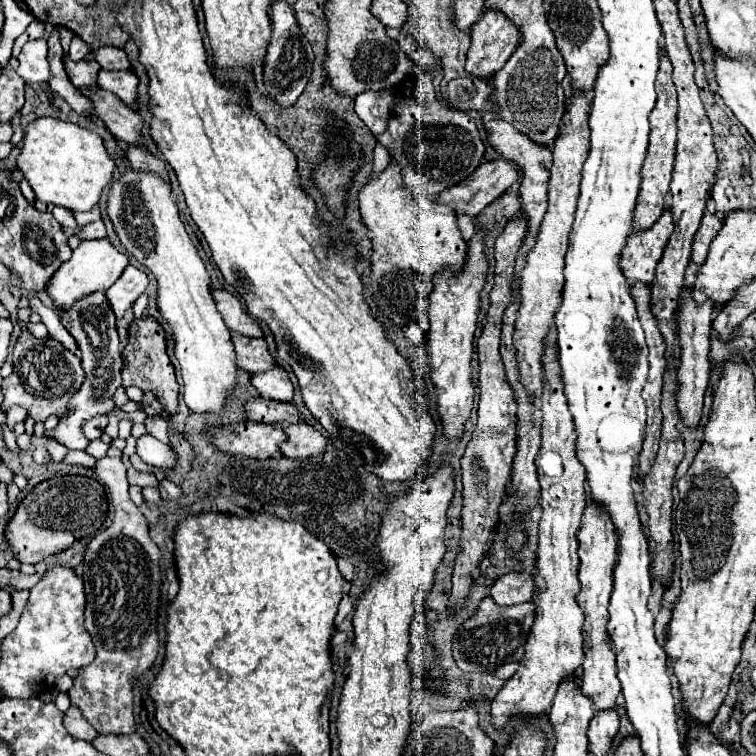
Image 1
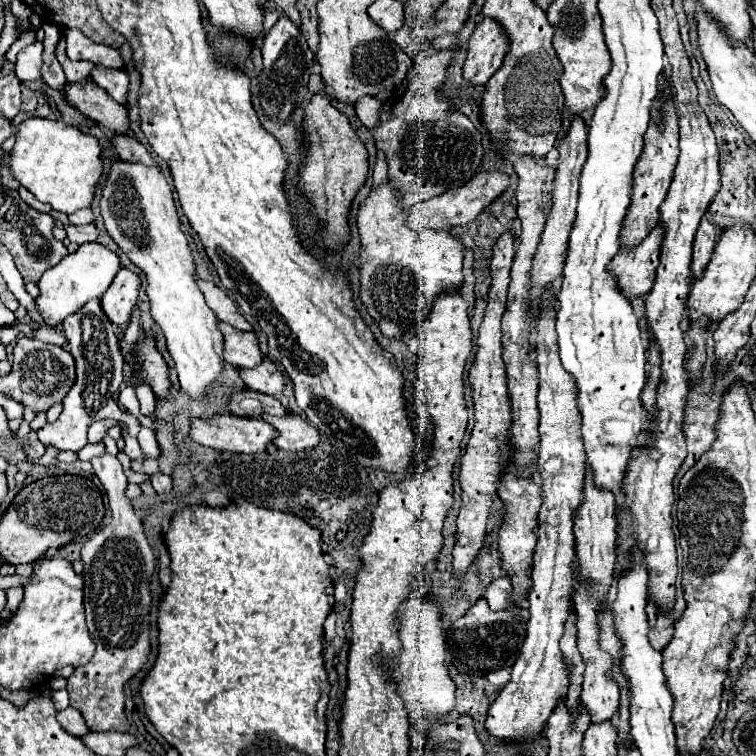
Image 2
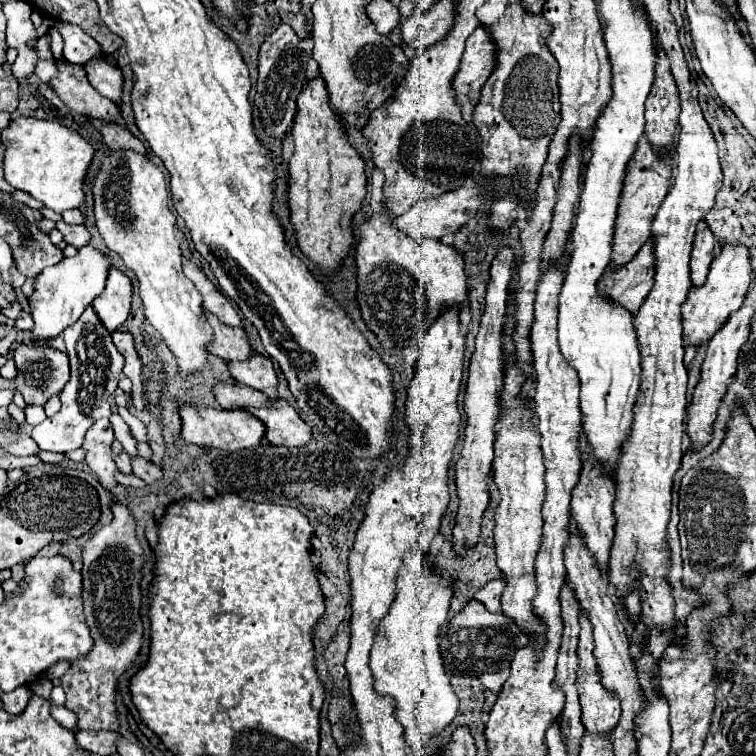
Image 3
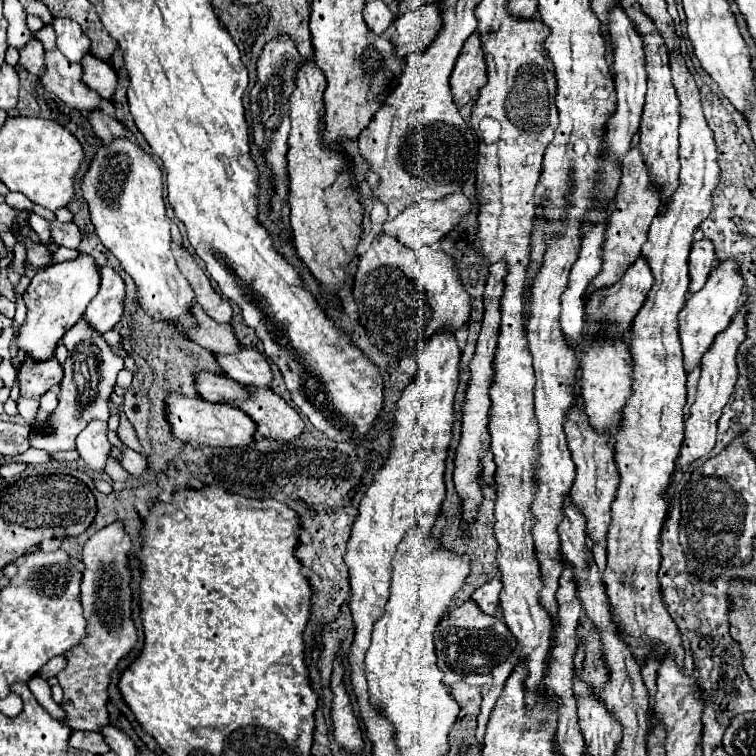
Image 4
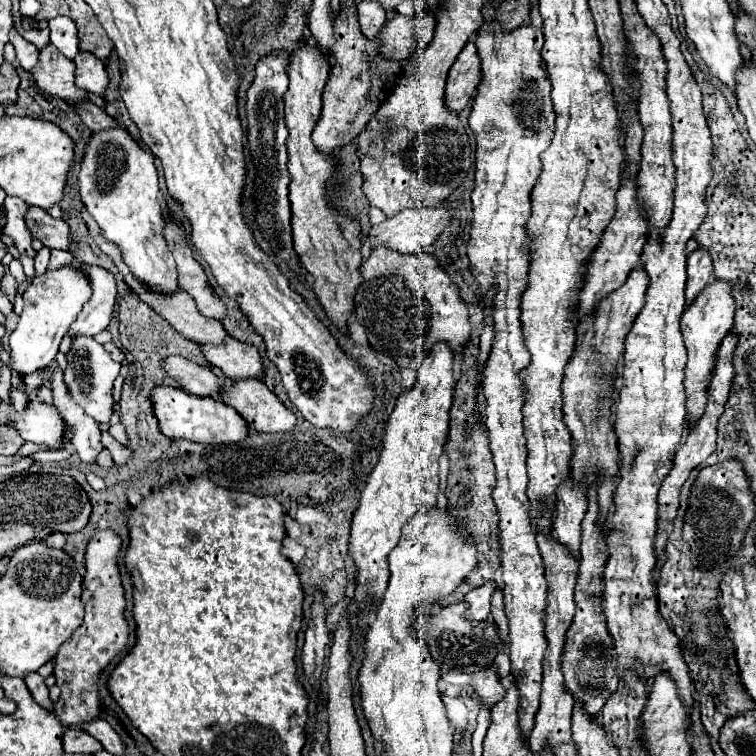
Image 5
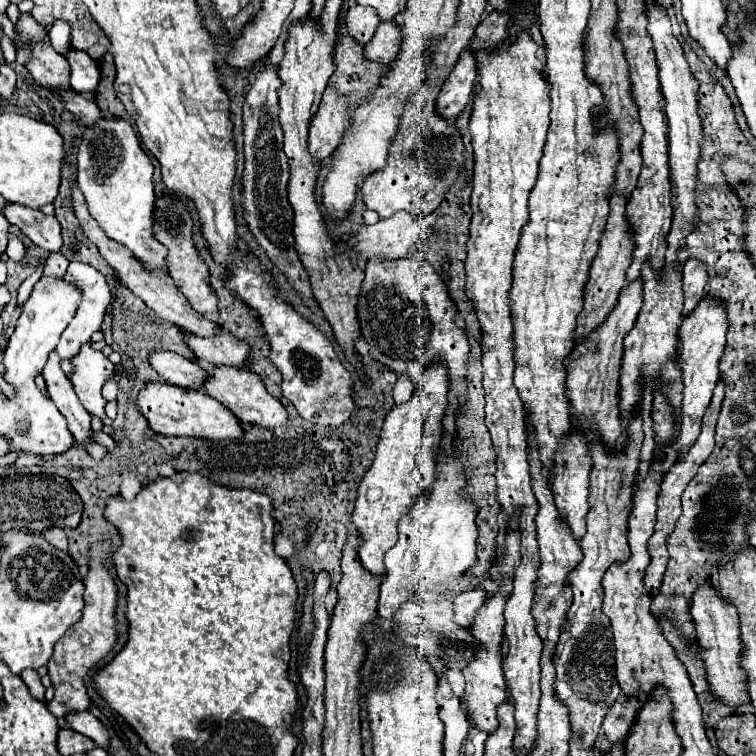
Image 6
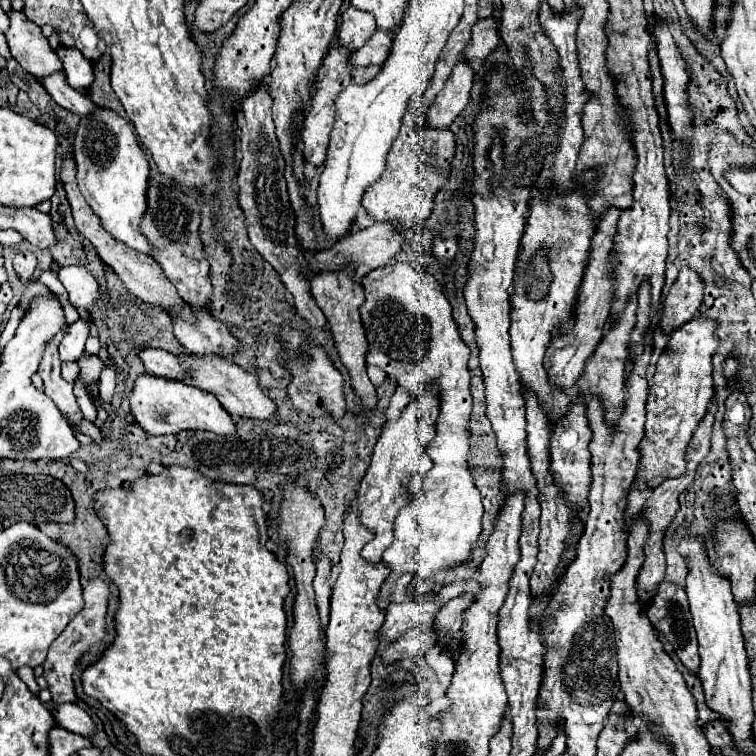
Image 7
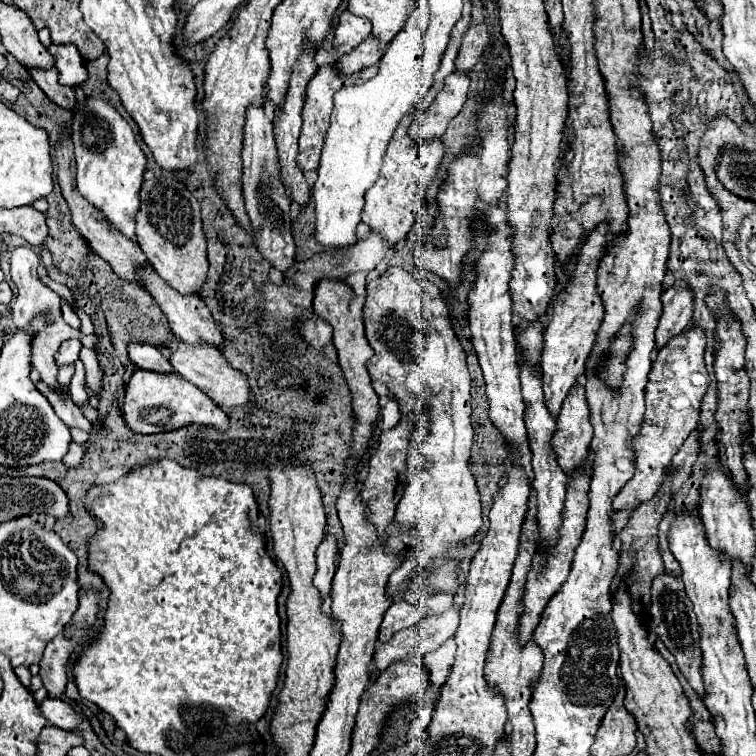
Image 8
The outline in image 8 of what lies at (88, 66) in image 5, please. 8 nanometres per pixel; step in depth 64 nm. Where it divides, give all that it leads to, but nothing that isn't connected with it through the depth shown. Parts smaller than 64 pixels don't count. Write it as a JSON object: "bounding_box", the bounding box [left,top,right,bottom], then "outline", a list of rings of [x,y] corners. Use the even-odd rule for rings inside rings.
{"bounding_box":[48,44,88,88],"outline":[[[50,44],[48,50],[56,58],[56,68],[60,72],[60,84],[76,88],[82,82],[86,82],[88,78],[86,62],[74,44],[60,44],[60,46]]]}

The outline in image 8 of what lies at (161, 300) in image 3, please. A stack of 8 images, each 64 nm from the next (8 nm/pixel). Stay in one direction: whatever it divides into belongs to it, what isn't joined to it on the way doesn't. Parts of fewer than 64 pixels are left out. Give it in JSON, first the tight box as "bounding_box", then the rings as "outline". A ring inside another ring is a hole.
{"bounding_box":[72,96,146,244],"outline":[[[80,96],[80,106],[74,110],[74,120],[72,120],[72,142],[76,150],[76,164],[78,164],[78,190],[80,194],[92,202],[100,212],[104,212],[104,218],[128,240],[138,244],[136,240],[136,212],[140,208],[140,188],[144,184],[144,170],[146,170],[146,156],[140,150],[134,132],[130,124],[114,110],[112,104],[100,100],[100,98],[88,98]]]}

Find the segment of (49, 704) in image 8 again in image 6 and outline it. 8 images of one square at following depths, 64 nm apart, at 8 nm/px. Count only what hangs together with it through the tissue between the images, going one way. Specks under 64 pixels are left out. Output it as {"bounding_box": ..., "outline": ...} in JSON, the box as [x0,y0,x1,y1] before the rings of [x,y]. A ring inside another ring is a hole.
{"bounding_box":[66,712,110,750],"outline":[[[90,712],[68,714],[66,722],[70,724],[72,730],[76,730],[76,732],[88,736],[88,738],[92,738],[100,748],[110,750],[110,736],[108,736],[106,726],[98,718],[94,718]]]}

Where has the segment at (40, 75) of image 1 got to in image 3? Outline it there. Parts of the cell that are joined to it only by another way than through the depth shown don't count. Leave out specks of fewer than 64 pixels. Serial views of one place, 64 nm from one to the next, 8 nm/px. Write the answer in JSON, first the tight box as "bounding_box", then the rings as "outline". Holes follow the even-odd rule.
{"bounding_box":[12,46,38,76],"outline":[[[24,46],[18,50],[18,58],[12,64],[12,72],[14,76],[30,76],[36,70],[36,62],[38,62],[38,52],[36,48]]]}

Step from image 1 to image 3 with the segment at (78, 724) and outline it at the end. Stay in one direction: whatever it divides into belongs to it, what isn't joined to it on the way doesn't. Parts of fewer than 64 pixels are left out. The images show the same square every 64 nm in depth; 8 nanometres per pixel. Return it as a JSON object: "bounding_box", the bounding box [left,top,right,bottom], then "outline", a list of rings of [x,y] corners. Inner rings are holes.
{"bounding_box":[52,704,76,732],"outline":[[[52,704],[52,718],[54,718],[56,722],[60,722],[64,728],[76,732],[76,716],[74,716],[72,710],[68,710],[68,708],[64,708],[64,706],[54,706],[54,704]]]}

